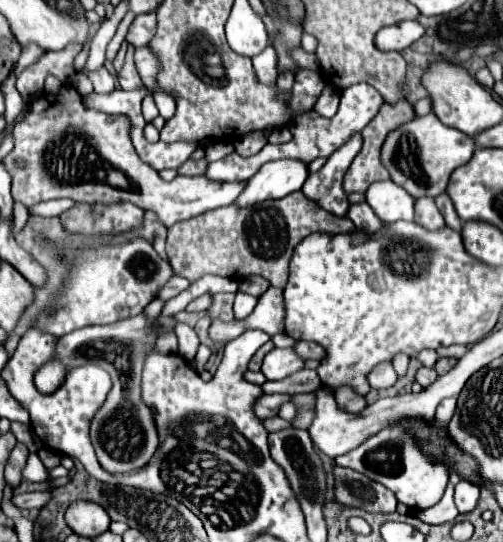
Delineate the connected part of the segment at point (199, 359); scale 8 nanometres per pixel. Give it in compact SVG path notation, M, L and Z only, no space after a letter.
M199 345L199 349L197 349L197 355L195 355L195 367L197 367L197 371L201 373L201 371L205 371L205 363L209 361L209 357L211 357L211 349L209 347L205 347L205 345Z

